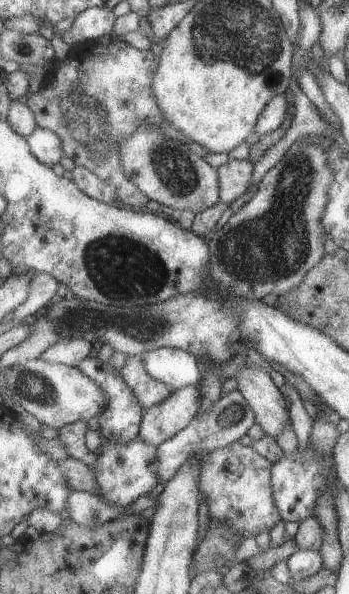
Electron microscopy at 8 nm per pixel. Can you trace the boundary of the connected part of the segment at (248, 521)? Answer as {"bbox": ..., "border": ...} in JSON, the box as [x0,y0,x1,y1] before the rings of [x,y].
{"bbox":[199,441,281,542],"border":[[[235,441],[226,447],[203,452],[199,459],[199,489],[206,500],[211,521],[229,525],[235,537],[239,537],[242,542],[271,531],[281,521],[269,487],[271,463],[265,457],[240,441]]]}

